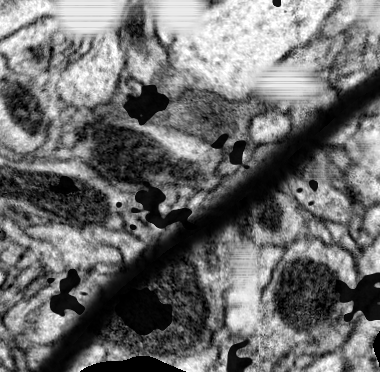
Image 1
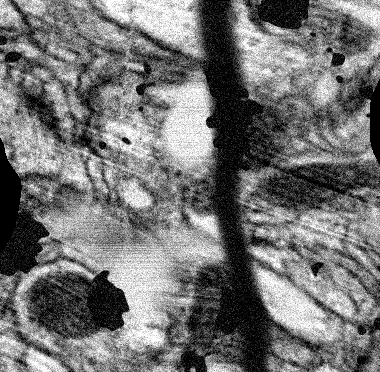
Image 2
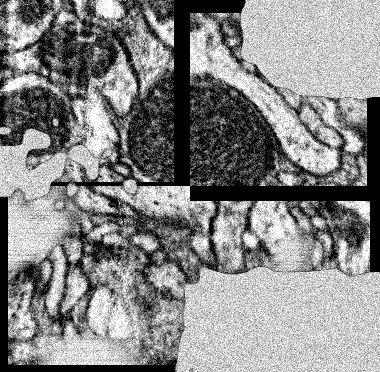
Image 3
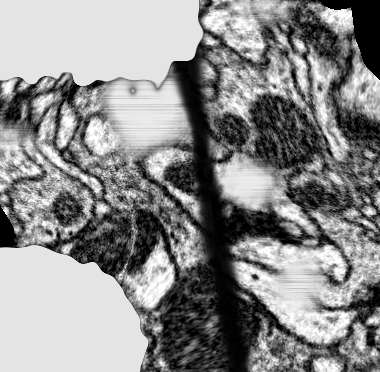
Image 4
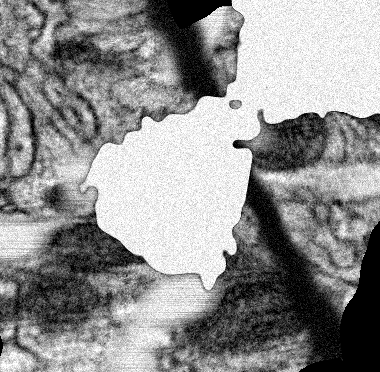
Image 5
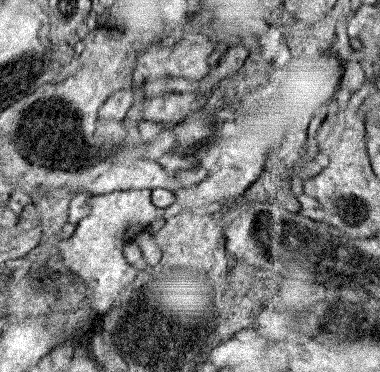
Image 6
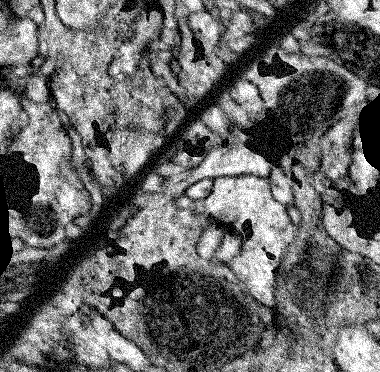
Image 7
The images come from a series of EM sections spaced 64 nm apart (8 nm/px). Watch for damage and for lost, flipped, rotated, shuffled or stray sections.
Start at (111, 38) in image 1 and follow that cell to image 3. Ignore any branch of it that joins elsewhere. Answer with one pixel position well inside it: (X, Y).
(269, 216)

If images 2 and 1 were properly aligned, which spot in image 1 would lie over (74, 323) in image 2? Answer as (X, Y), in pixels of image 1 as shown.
(300, 316)

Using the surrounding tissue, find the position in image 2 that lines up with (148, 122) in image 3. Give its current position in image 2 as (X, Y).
(213, 298)

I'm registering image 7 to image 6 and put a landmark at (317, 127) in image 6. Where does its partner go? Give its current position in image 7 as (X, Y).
(71, 136)

